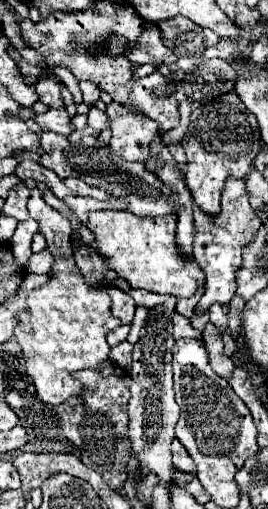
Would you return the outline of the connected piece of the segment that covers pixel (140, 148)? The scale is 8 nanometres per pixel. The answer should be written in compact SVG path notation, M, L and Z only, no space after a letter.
M111 102L107 106L107 116L113 132L109 150L117 152L123 160L149 160L149 140L157 134L159 124L119 102Z

